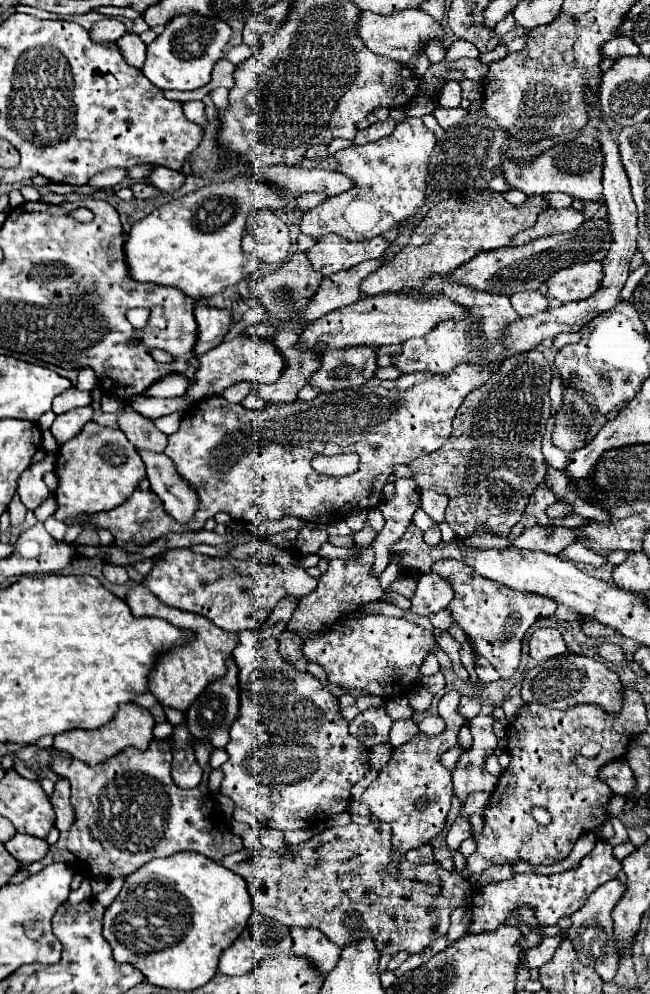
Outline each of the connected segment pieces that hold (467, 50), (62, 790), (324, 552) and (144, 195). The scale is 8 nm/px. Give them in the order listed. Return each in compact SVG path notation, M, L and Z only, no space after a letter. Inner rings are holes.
M461 38L453 40L451 46L447 48L447 56L445 60L459 60L459 58L477 58L479 56L479 50L471 44L471 42L465 42Z
M59 780L55 784L55 792L53 792L53 798L51 798L51 806L55 810L55 828L57 830L69 830L75 822L75 810L69 802L71 798L71 786L69 786L69 780Z
M325 542L325 544L317 550L317 556L319 556L319 558L325 558L325 560L333 560L333 558L349 558L349 556L353 556L353 548L337 548L337 546Z
M137 182L131 186L131 190L133 190L135 198L141 198L141 200L155 198L155 196L159 194L159 190L157 190L157 188L153 188L153 186L149 186L149 184L137 184Z

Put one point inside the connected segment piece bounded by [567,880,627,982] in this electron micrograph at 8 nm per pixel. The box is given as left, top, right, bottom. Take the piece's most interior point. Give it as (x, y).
(591, 933)

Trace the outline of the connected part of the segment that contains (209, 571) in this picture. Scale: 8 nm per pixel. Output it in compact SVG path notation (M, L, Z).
M181 548L167 550L165 556L157 560L155 568L149 572L143 584L163 604L201 614L213 620L223 630L239 632L265 624L267 616L285 594L293 594L297 598L307 596L317 586L317 580L301 568L279 568L277 564L263 566L257 558L209 558Z

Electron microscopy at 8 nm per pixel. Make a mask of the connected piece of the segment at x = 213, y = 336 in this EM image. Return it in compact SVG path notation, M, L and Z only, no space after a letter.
M197 306L195 308L195 318L199 324L199 340L195 346L195 354L201 356L209 352L211 348L219 346L225 340L225 334L233 326L233 312L231 310L221 310L221 308L211 308L211 306Z

